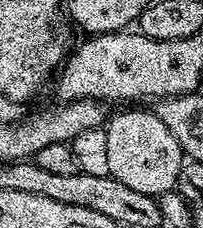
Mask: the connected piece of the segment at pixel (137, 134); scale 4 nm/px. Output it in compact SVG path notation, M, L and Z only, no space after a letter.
M122 108L119 114L109 115L105 123L108 168L110 177L120 180L120 184L136 192L157 196L177 187L184 155L176 136L168 132L164 120L160 120L153 109L138 109L142 108Z

